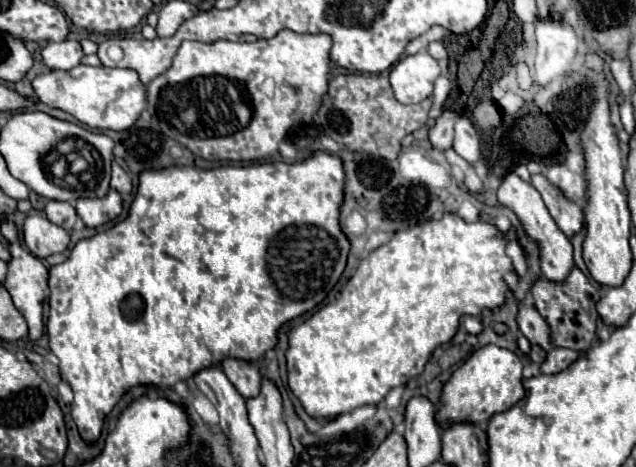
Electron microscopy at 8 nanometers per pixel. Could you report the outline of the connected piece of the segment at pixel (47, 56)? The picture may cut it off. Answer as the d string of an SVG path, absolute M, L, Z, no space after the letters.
M66 39L60 43L48 43L42 49L42 61L50 69L72 69L80 65L82 59L82 47L74 39Z

